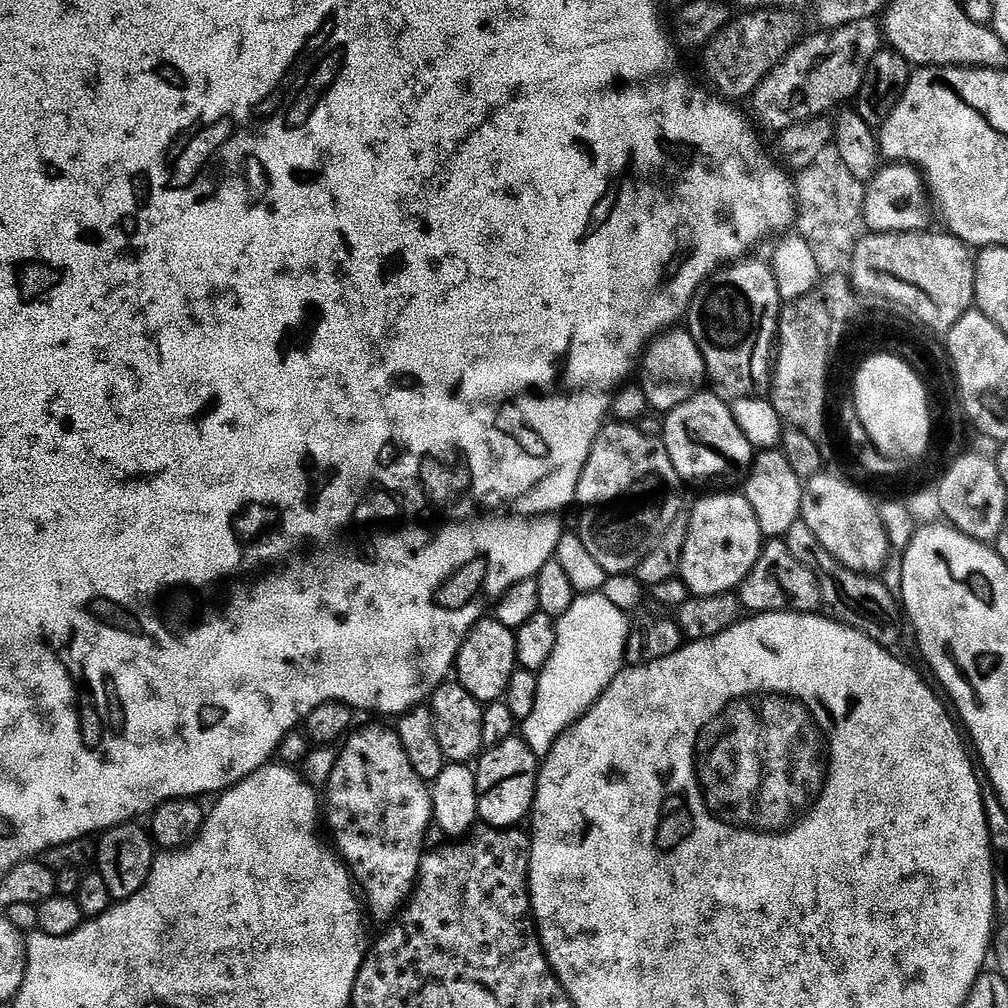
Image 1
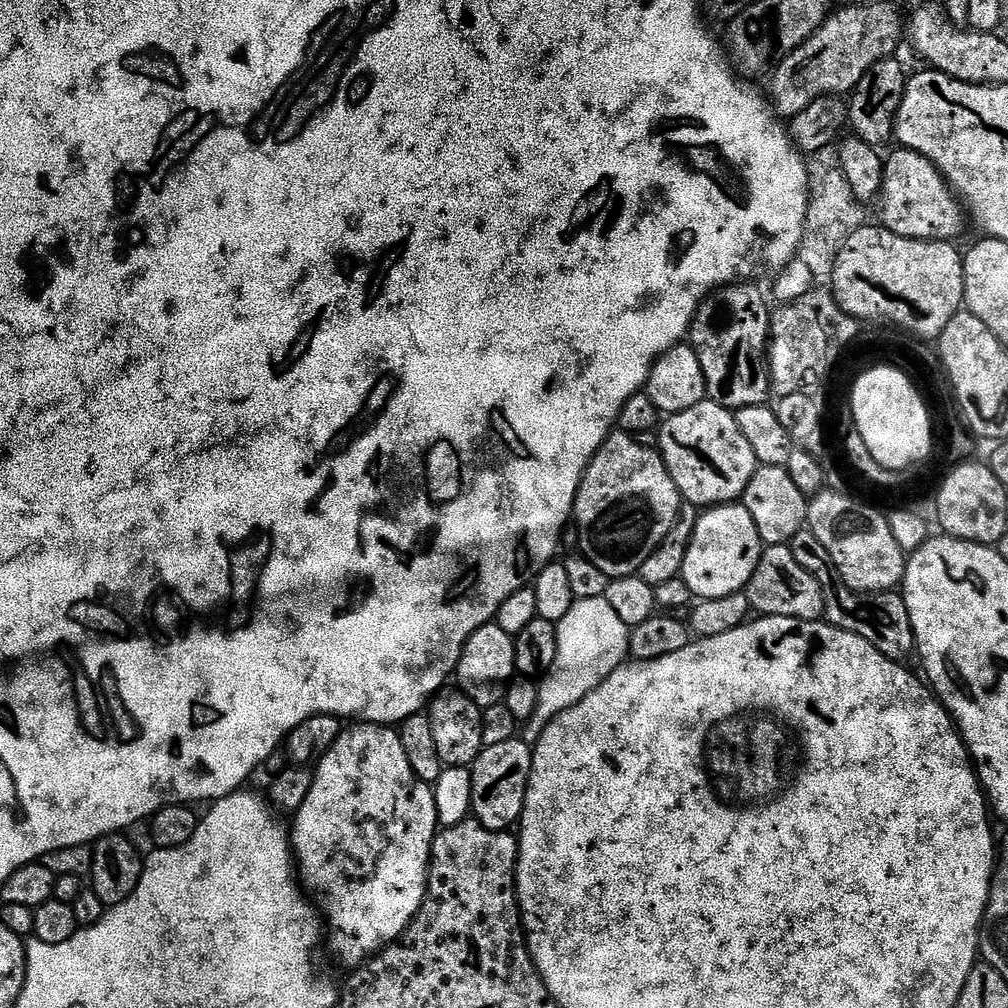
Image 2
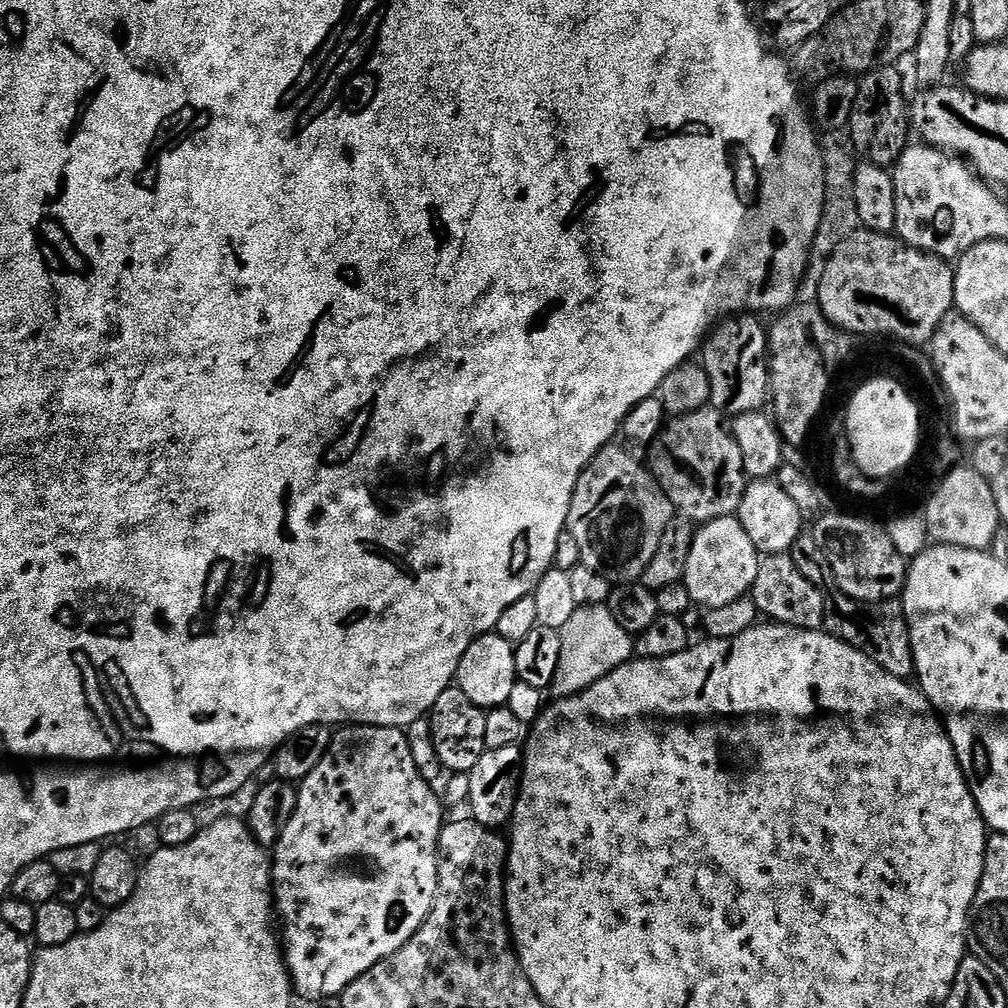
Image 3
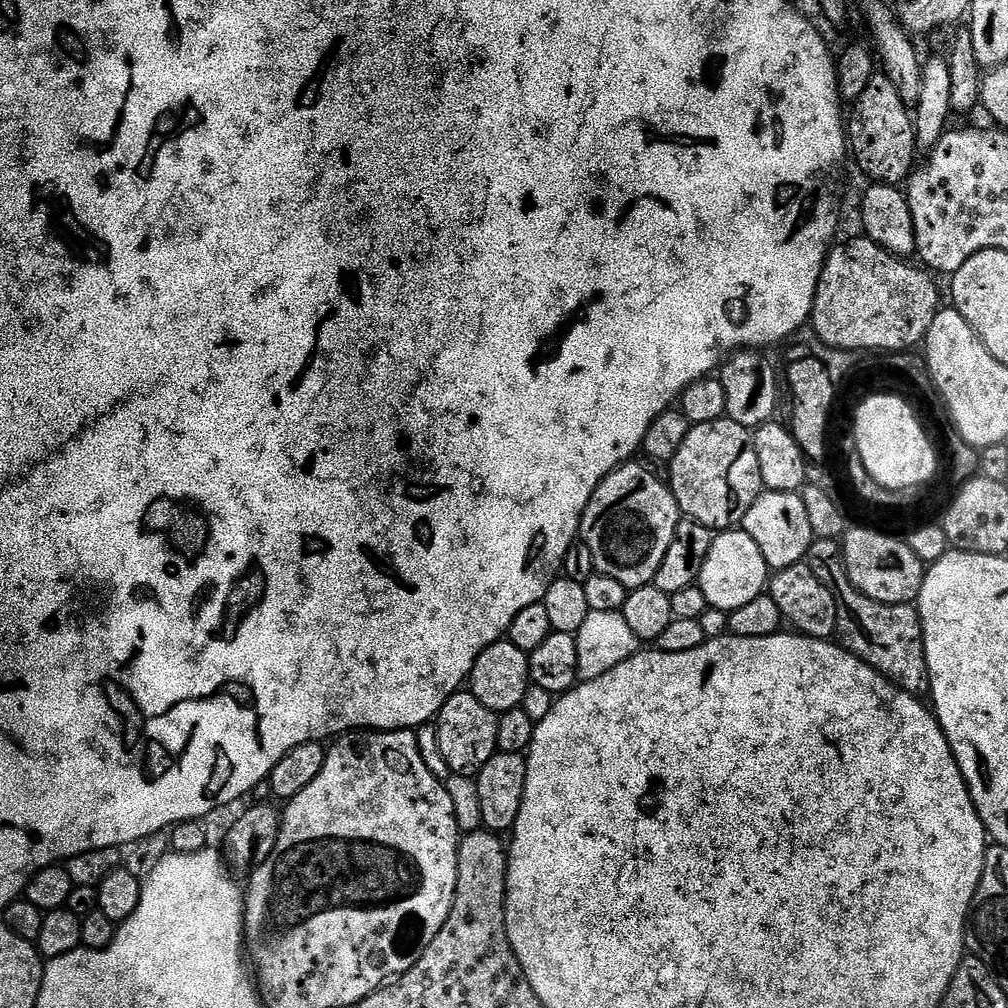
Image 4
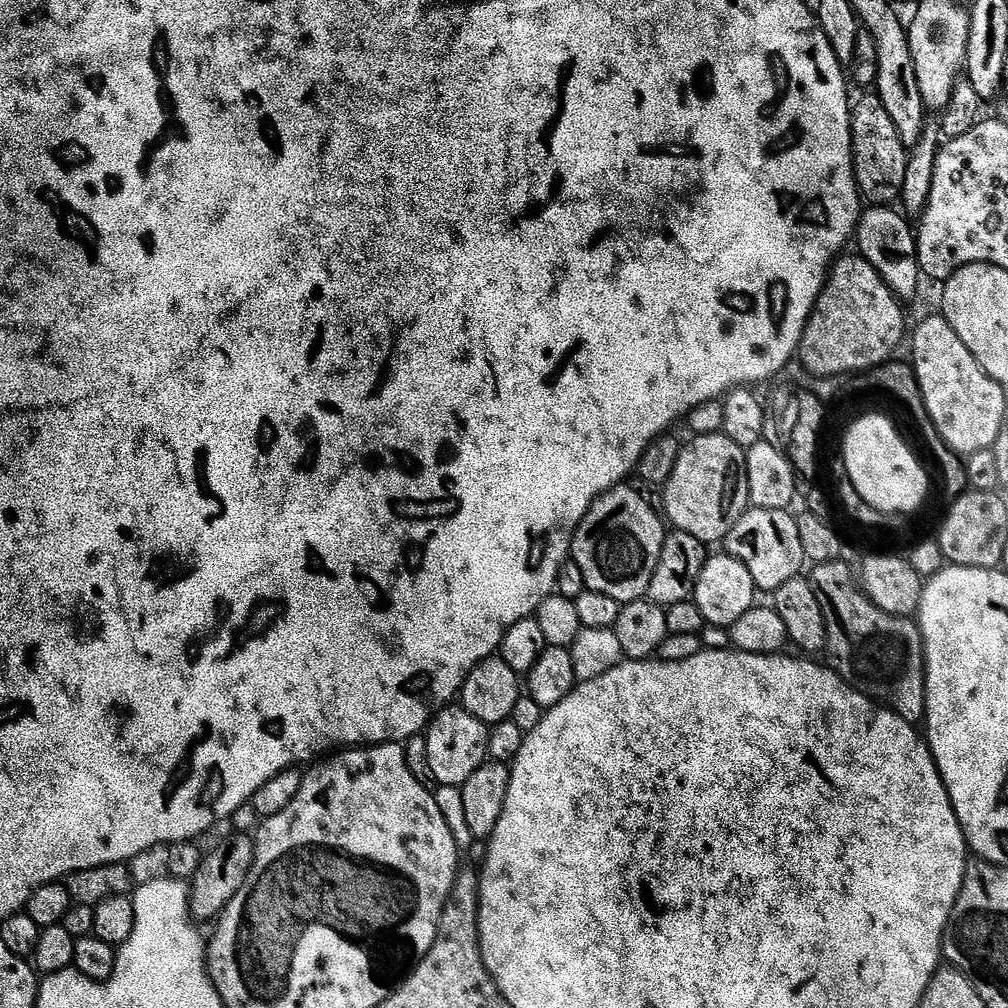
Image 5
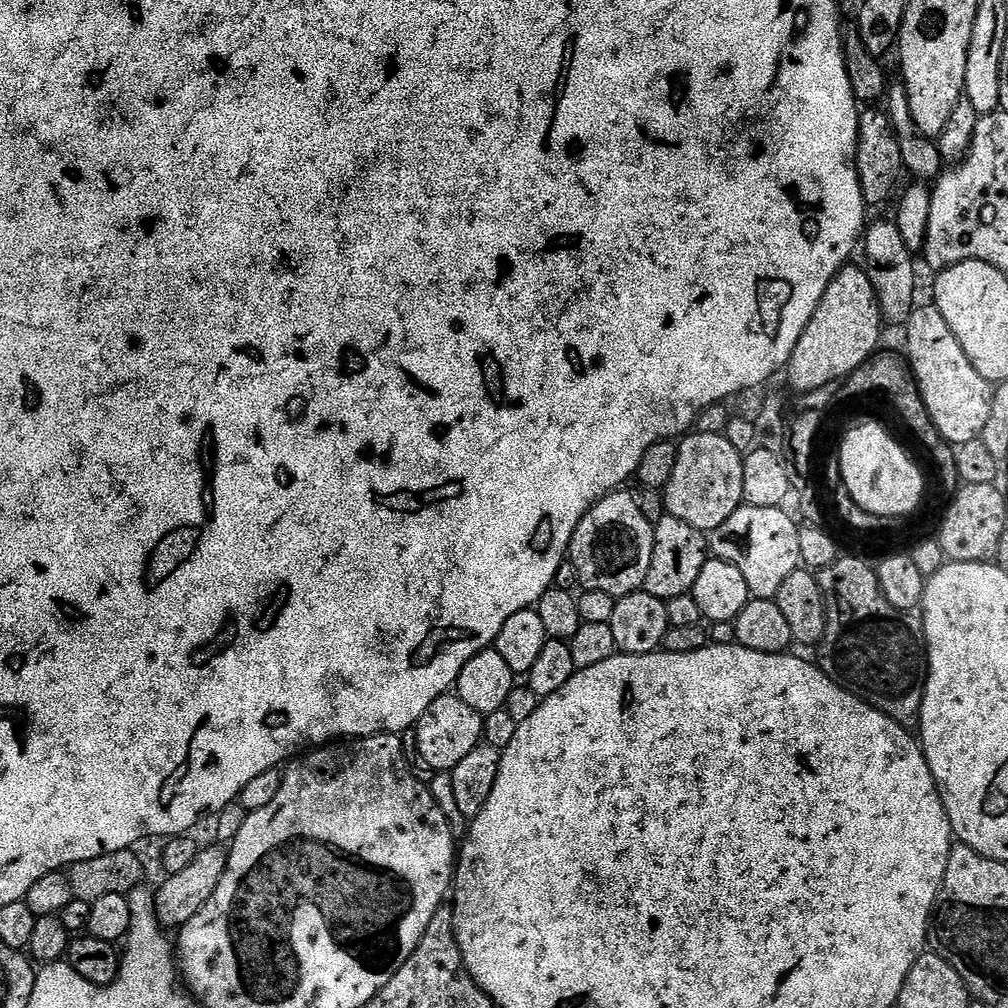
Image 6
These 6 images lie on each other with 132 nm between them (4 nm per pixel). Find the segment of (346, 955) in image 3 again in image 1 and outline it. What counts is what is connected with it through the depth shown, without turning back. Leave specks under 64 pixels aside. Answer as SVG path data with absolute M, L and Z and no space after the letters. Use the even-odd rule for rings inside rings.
M364 728L361 732L355 732L343 741L344 749L328 776L326 824L332 827L332 836L337 844L335 847L351 871L357 877L368 876L367 907L369 904L378 916L392 918L412 895L416 877L420 874L420 862L426 851L424 835L428 832L428 824L430 828L434 820L432 794L429 785L416 773L414 766L410 766L410 758L406 758L406 750L402 750L402 742L396 737L395 731Z

